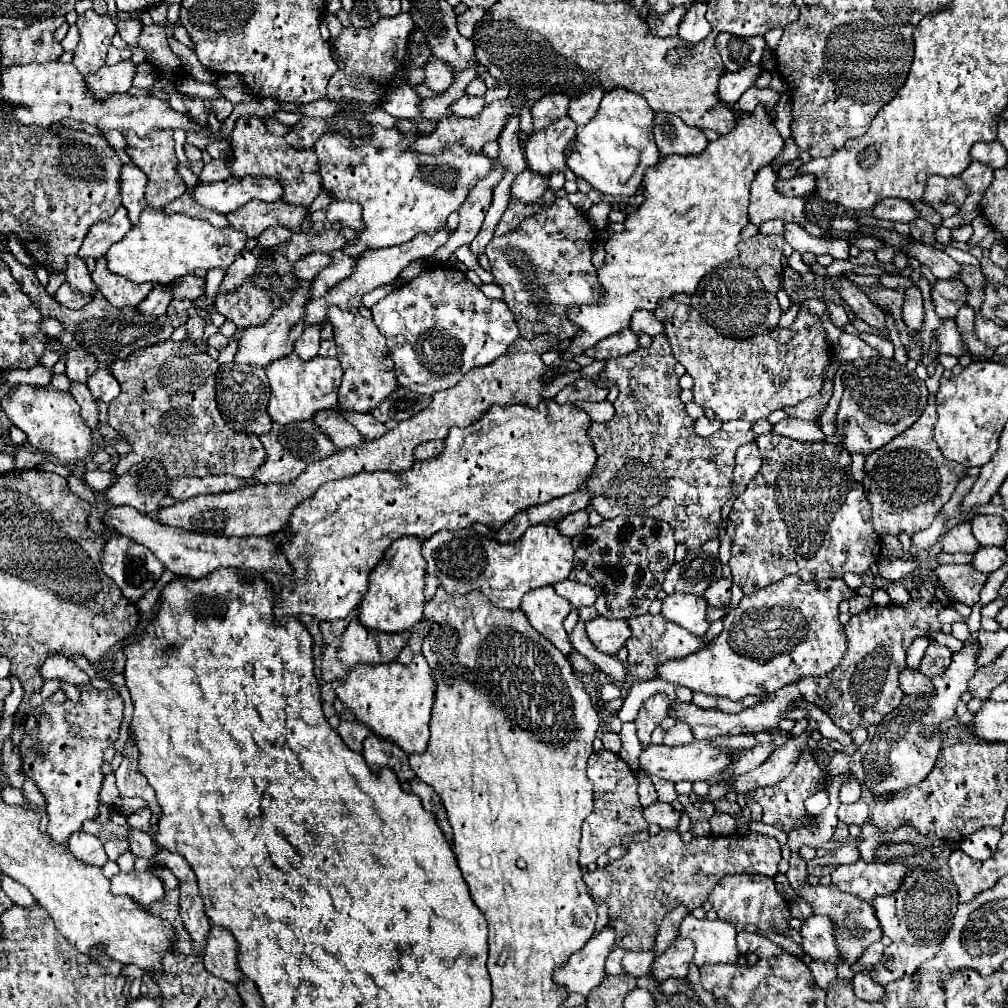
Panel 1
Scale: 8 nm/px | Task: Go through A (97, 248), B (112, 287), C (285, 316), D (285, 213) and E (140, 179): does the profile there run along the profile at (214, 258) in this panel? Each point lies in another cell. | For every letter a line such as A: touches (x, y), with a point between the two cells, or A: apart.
A: touches (118, 240)
B: touches (125, 276)
C: apart
D: touches (239, 230)
E: touches (140, 215)

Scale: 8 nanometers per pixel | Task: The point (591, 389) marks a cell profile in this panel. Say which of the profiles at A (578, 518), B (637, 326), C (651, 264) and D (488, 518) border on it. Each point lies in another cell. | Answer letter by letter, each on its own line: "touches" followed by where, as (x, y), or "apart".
A: apart
B: apart
C: apart
D: touches (564, 403)

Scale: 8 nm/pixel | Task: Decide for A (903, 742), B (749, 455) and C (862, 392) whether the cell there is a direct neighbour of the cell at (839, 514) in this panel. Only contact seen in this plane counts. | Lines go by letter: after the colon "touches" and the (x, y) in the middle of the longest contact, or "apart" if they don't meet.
A: apart
B: touches (758, 469)
C: touches (845, 449)

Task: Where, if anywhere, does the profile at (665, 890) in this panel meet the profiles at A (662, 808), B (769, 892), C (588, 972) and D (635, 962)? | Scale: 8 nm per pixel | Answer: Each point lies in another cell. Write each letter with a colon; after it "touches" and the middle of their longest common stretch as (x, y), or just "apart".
A: touches (669, 828)
B: touches (738, 873)
C: touches (613, 931)
D: touches (639, 951)

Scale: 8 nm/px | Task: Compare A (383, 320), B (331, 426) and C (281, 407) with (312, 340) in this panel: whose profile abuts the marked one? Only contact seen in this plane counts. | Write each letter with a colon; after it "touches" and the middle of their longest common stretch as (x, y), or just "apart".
A: apart
B: apart
C: touches (302, 359)

